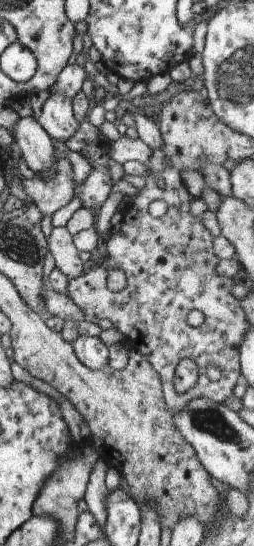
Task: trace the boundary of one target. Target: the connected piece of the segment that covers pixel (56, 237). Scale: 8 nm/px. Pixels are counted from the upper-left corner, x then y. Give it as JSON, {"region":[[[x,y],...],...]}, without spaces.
{"region":[[[65,226],[55,227],[46,238],[48,253],[51,253],[55,268],[59,269],[67,279],[76,278],[82,273],[82,261],[72,241],[72,235]]]}

